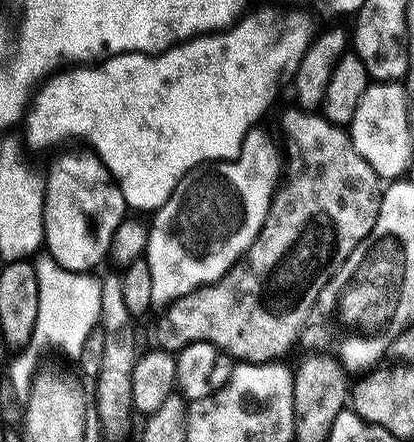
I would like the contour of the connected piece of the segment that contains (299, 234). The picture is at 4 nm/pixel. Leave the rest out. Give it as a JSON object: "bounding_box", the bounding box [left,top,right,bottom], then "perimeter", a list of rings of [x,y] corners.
{"bounding_box":[158,110,379,363],"perimeter":[[[294,110],[284,113],[283,127],[303,150],[303,159],[307,162],[303,172],[288,187],[280,186],[276,190],[259,236],[239,262],[215,283],[200,287],[190,301],[176,301],[166,308],[167,331],[160,333],[158,343],[162,350],[178,353],[191,343],[211,343],[235,361],[269,363],[282,360],[279,358],[294,345],[307,314],[309,317],[314,312],[323,286],[334,277],[337,269],[341,269],[349,253],[371,235],[371,227],[379,216],[379,174],[355,152],[350,134],[342,126],[330,123],[322,114]]]}

